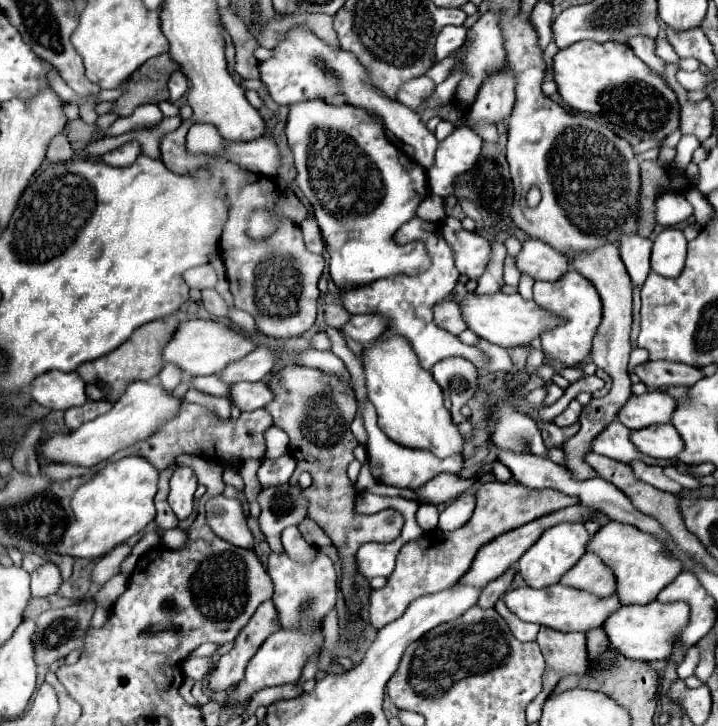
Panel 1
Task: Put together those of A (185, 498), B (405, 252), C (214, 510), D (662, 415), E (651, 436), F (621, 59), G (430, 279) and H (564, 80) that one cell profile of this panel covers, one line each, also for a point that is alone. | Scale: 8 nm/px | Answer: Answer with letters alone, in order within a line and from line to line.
A
B
C
D
E
F H
G

